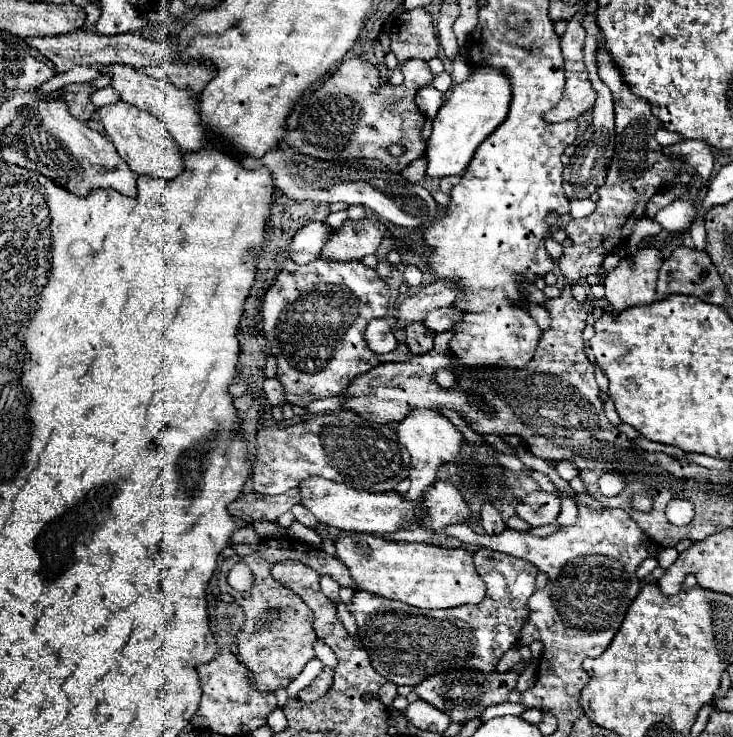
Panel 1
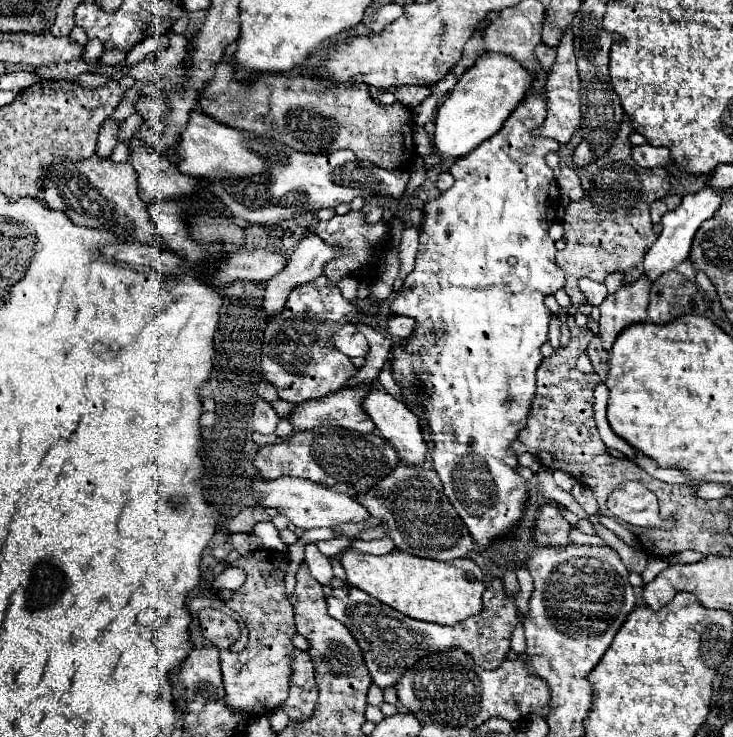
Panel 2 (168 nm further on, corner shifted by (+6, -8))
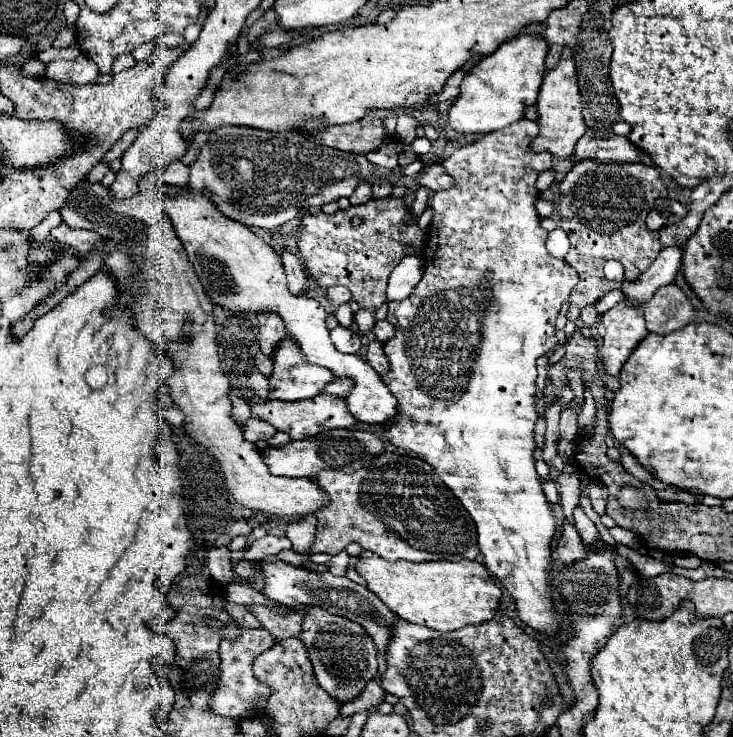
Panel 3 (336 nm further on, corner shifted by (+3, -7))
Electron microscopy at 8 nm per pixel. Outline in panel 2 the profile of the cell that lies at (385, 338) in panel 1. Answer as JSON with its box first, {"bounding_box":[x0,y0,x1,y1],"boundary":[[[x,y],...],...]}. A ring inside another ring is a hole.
{"bounding_box":[333,323,369,359],"boundary":[[[351,323],[343,325],[337,333],[333,333],[333,345],[351,359],[365,357],[369,353],[369,345],[367,345],[365,337]]]}

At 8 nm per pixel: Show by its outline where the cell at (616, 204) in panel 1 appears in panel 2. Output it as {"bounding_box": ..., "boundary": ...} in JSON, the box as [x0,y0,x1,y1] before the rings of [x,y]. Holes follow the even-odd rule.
{"bounding_box":[557,121,669,307],"boundary":[[[623,121],[617,141],[613,149],[607,151],[605,161],[593,161],[585,169],[577,171],[581,179],[581,187],[585,191],[581,201],[571,201],[567,205],[565,217],[563,217],[563,229],[565,229],[565,241],[567,247],[563,251],[557,251],[557,265],[567,275],[565,293],[571,297],[573,307],[581,307],[587,303],[585,295],[581,295],[581,289],[577,281],[581,277],[589,277],[597,283],[603,283],[609,273],[623,273],[623,285],[631,285],[643,275],[643,255],[657,239],[657,233],[653,231],[653,223],[649,217],[649,205],[669,193],[669,175],[665,169],[643,169],[631,159],[631,143],[629,135],[633,133],[631,121]]]}

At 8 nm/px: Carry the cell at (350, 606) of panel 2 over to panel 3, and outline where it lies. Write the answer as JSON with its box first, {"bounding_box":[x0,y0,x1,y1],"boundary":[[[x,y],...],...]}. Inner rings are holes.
{"bounding_box":[234,558,398,658],"boundary":[[[266,558],[262,562],[254,562],[254,564],[244,564],[238,562],[234,566],[234,572],[244,578],[250,580],[250,574],[254,570],[262,570],[262,574],[266,576],[266,586],[264,586],[264,596],[278,600],[282,604],[288,606],[326,606],[326,610],[330,614],[338,614],[344,616],[356,624],[360,624],[366,634],[372,638],[372,642],[376,644],[376,650],[386,658],[388,654],[388,646],[392,640],[392,632],[394,632],[394,624],[398,622],[398,614],[394,614],[380,598],[376,598],[374,592],[370,592],[366,586],[360,586],[348,578],[338,578],[330,572],[318,574],[312,570],[304,570],[304,568],[296,568],[296,566],[288,566],[284,562],[280,562],[278,558]]]}

